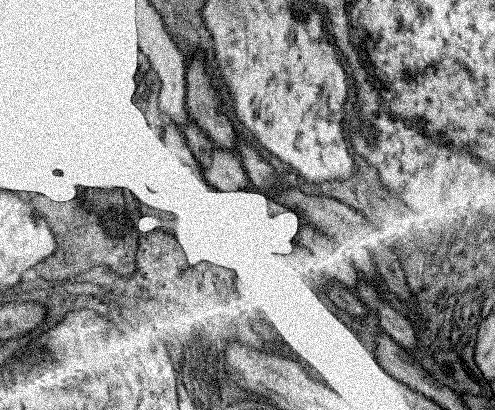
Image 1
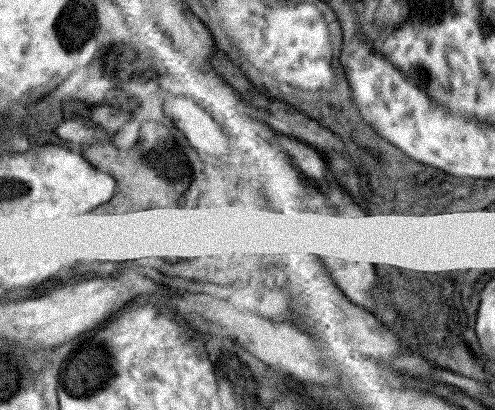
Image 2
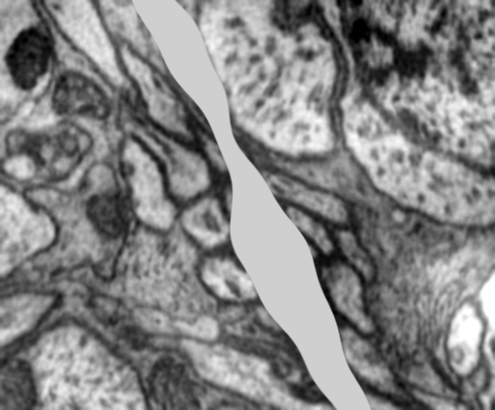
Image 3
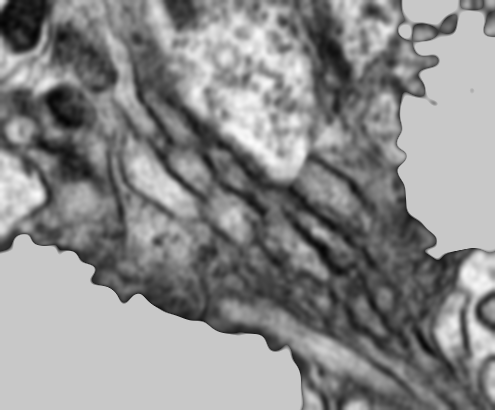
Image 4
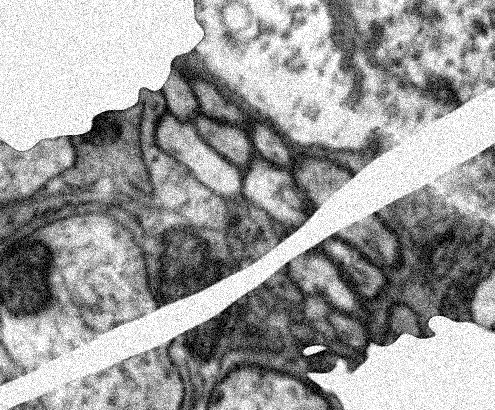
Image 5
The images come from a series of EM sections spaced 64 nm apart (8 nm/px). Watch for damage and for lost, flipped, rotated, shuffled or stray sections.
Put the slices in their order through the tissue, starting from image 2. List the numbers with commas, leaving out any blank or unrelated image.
2, 3, 1, 4, 5

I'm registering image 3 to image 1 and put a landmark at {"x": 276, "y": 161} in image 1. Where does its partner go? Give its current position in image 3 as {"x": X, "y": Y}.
{"x": 269, "y": 158}

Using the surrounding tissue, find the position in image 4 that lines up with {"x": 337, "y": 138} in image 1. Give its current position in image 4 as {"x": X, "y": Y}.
{"x": 297, "y": 128}

